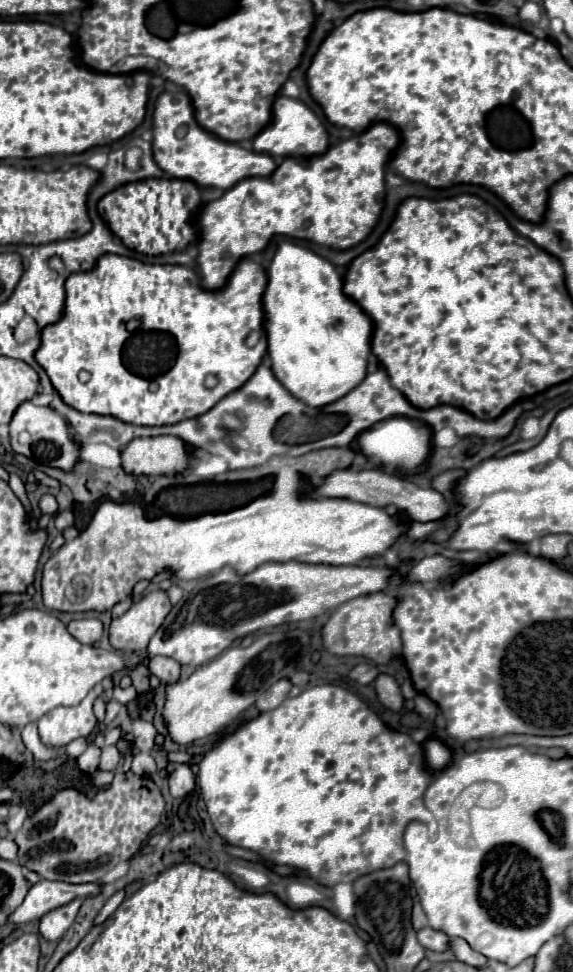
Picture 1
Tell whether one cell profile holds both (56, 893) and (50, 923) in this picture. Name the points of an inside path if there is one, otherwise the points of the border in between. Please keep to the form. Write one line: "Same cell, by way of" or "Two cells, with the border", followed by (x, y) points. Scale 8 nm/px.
Two cells, with the border (36, 923), (47, 912), (59, 908), (59, 906), (65, 906), (65, 904), (69, 904), (75, 898), (83, 899)

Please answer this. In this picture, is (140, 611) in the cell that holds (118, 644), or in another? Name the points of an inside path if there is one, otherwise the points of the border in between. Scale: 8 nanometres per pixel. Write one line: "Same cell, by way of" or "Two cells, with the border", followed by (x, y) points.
Same cell, by way of (126, 626)

